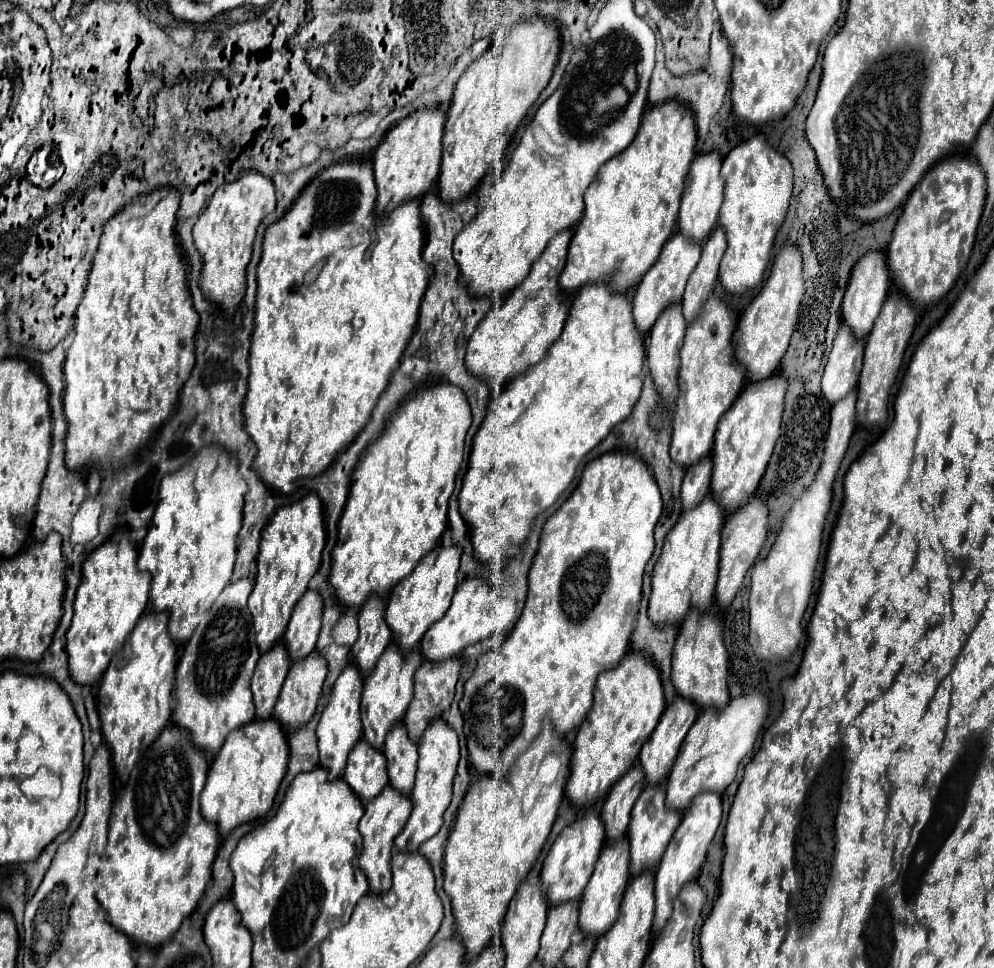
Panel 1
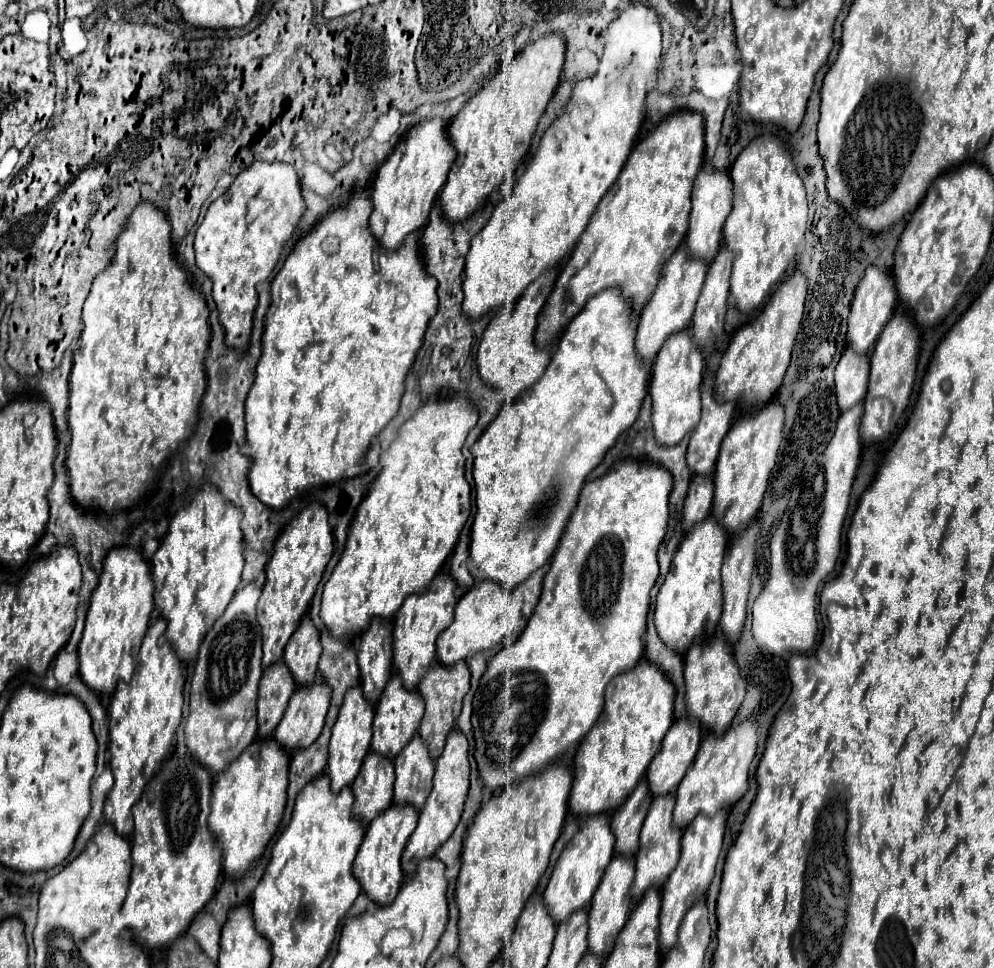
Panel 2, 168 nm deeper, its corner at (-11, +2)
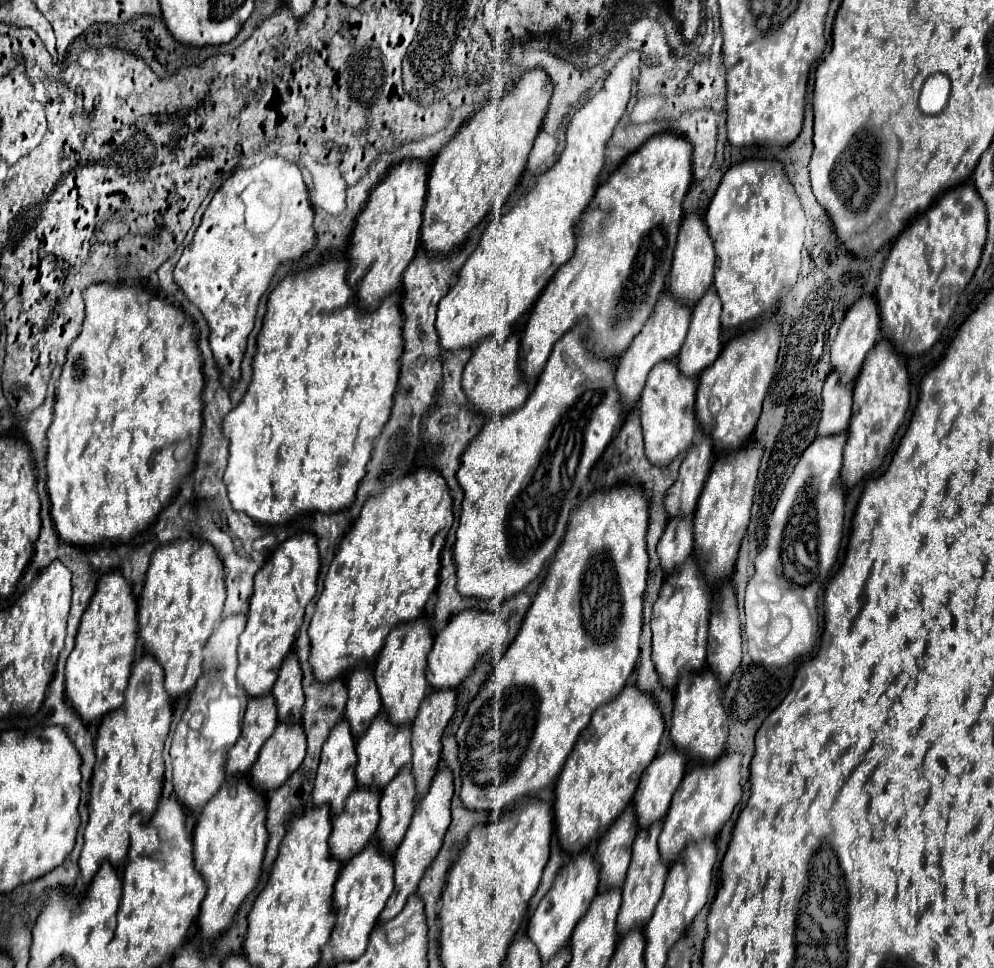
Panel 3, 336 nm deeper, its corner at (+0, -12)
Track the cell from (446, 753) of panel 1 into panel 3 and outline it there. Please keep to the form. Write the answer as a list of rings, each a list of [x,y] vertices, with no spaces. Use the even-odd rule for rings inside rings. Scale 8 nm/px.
[[[441,765],[437,775],[433,777],[429,793],[423,797],[423,801],[415,809],[411,825],[409,825],[401,845],[397,847],[397,851],[393,855],[395,889],[393,889],[393,895],[387,899],[385,911],[381,911],[381,915],[379,915],[379,923],[385,923],[385,919],[393,919],[401,911],[401,907],[405,905],[409,895],[417,893],[417,885],[421,881],[421,875],[425,875],[427,867],[437,857],[437,853],[443,845],[443,839],[445,839],[445,831],[451,823],[451,797],[453,797],[453,775],[451,775],[449,767]]]

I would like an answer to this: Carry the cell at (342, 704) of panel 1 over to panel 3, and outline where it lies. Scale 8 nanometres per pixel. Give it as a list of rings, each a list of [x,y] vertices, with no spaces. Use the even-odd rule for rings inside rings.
[[[343,719],[343,721],[339,721],[339,723],[333,727],[329,739],[327,739],[325,745],[323,745],[321,763],[319,763],[319,769],[317,769],[311,803],[313,803],[315,807],[319,807],[319,805],[329,805],[333,815],[341,813],[343,807],[345,807],[345,799],[347,799],[349,793],[357,787],[357,781],[355,781],[355,765],[357,765],[355,741],[353,741],[349,723]]]

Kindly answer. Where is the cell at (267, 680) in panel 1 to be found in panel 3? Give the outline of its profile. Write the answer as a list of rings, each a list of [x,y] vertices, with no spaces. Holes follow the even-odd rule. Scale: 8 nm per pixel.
[[[271,695],[249,699],[247,711],[243,715],[241,737],[229,749],[225,761],[227,777],[241,775],[245,777],[251,765],[257,761],[259,749],[271,737],[273,729],[277,727],[277,707]]]

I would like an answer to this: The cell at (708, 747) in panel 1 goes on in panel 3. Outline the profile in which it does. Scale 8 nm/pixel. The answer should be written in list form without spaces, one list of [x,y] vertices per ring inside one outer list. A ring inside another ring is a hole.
[[[725,753],[721,759],[717,759],[717,763],[707,767],[691,767],[685,773],[685,779],[673,795],[671,807],[663,821],[663,831],[659,835],[659,853],[665,865],[673,863],[673,859],[677,859],[677,855],[681,855],[681,851],[689,843],[699,843],[701,839],[715,839],[719,835],[741,799],[739,767],[741,753]]]

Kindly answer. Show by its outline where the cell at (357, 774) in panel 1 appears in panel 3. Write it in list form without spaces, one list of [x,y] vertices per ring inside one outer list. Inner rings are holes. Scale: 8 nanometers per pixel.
[[[361,787],[349,795],[343,813],[333,817],[333,831],[329,837],[329,855],[333,859],[343,863],[373,839],[379,825],[379,799],[379,793]]]

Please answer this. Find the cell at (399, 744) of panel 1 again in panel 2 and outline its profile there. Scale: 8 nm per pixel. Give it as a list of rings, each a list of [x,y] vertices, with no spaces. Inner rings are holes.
[[[418,733],[398,753],[394,765],[396,765],[394,803],[410,803],[416,809],[422,809],[432,789],[434,761]]]

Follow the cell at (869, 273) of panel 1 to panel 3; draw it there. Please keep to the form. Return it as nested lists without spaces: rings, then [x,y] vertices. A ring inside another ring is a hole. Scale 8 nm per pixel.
[[[865,295],[861,297],[845,315],[841,327],[839,327],[839,333],[833,341],[833,347],[831,347],[831,365],[833,369],[841,375],[841,383],[853,383],[855,377],[859,375],[861,371],[861,365],[865,361],[865,355],[877,345],[879,341],[879,307],[877,303],[873,301],[873,297]]]

